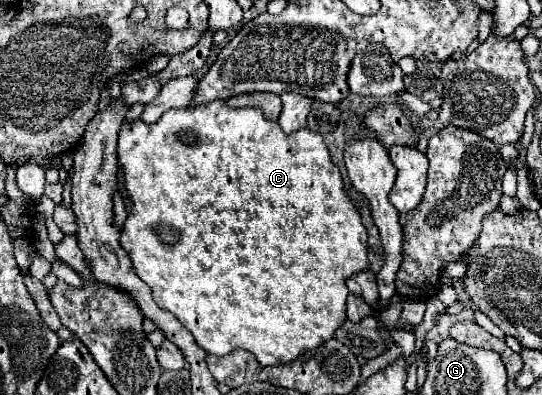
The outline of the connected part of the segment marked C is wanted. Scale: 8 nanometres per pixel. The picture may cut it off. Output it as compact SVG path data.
M212 101L208 105L194 105L194 107L186 107L186 109L170 109L166 111L156 123L148 125L144 123L142 119L136 119L132 123L124 123L122 129L120 129L120 137L118 137L118 163L120 163L120 169L124 173L124 189L128 191L128 197L132 201L132 207L130 207L130 213L124 221L124 229L122 229L122 235L120 235L120 245L122 249L130 255L132 259L132 267L136 267L136 275L152 289L152 295L154 295L154 301L158 307L170 311L176 315L176 319L194 335L196 343L206 351L206 353L212 353L212 355L226 355L230 353L232 349L244 349L244 351L250 351L256 361L262 365L262 367L272 367L272 365L278 365L278 363L290 363L294 361L298 355L302 355L302 351L308 351L308 349L314 349L318 345L322 345L324 341L328 341L334 331L342 325L342 321L346 319L346 297L348 297L348 287L346 287L346 279L352 275L352 273L358 273L362 269L368 267L368 259L366 259L366 229L362 227L362 219L356 211L356 207L352 205L352 201L348 199L346 191L344 191L344 183L342 183L342 177L340 177L340 171L336 165L332 165L330 161L330 155L328 155L328 149L322 141L322 135L310 131L310 129L300 129L296 133L290 133L290 135L284 135L280 125L276 121L268 121L264 119L262 111L258 111L258 107L246 107L246 109L232 109L232 107L226 107L224 101Z

